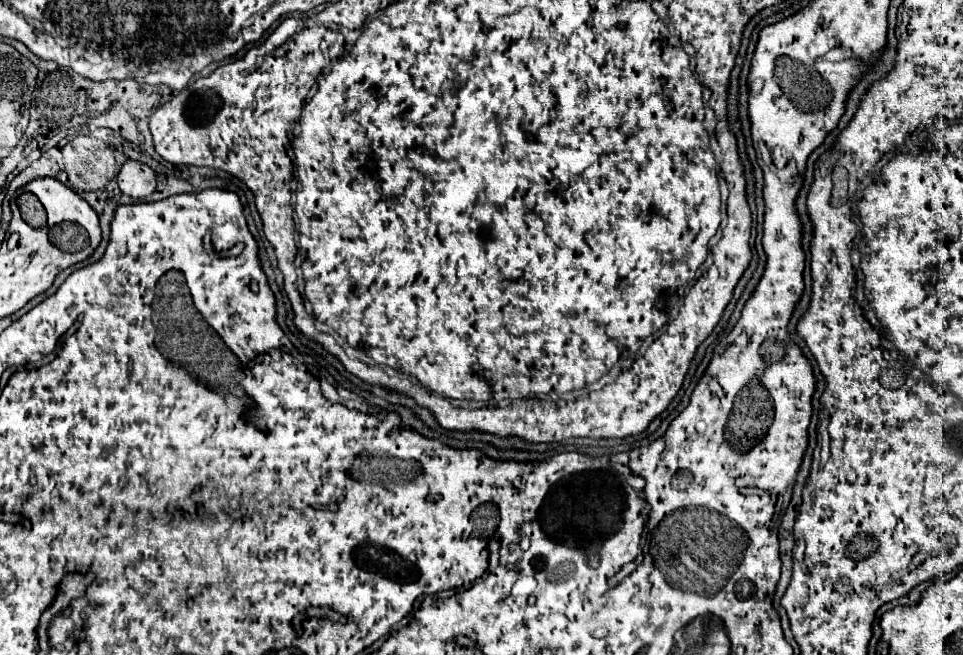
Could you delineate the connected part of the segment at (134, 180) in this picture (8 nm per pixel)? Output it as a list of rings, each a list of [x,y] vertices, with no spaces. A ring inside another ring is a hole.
[[[126,160],[116,180],[120,190],[132,198],[146,198],[156,190],[154,170],[138,160]]]

